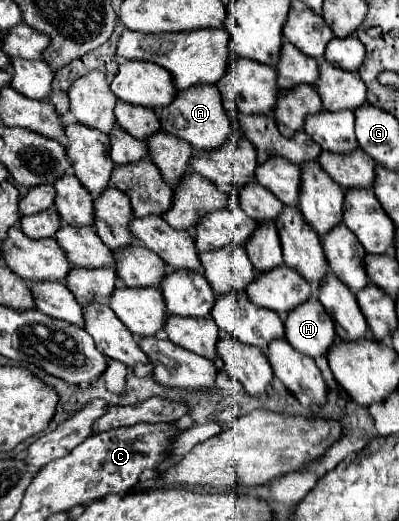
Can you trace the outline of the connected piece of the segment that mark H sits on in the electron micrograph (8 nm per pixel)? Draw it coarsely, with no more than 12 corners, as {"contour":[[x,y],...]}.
{"contour":[[318,301],[284,319],[286,341],[304,355],[326,355],[334,321]]}

